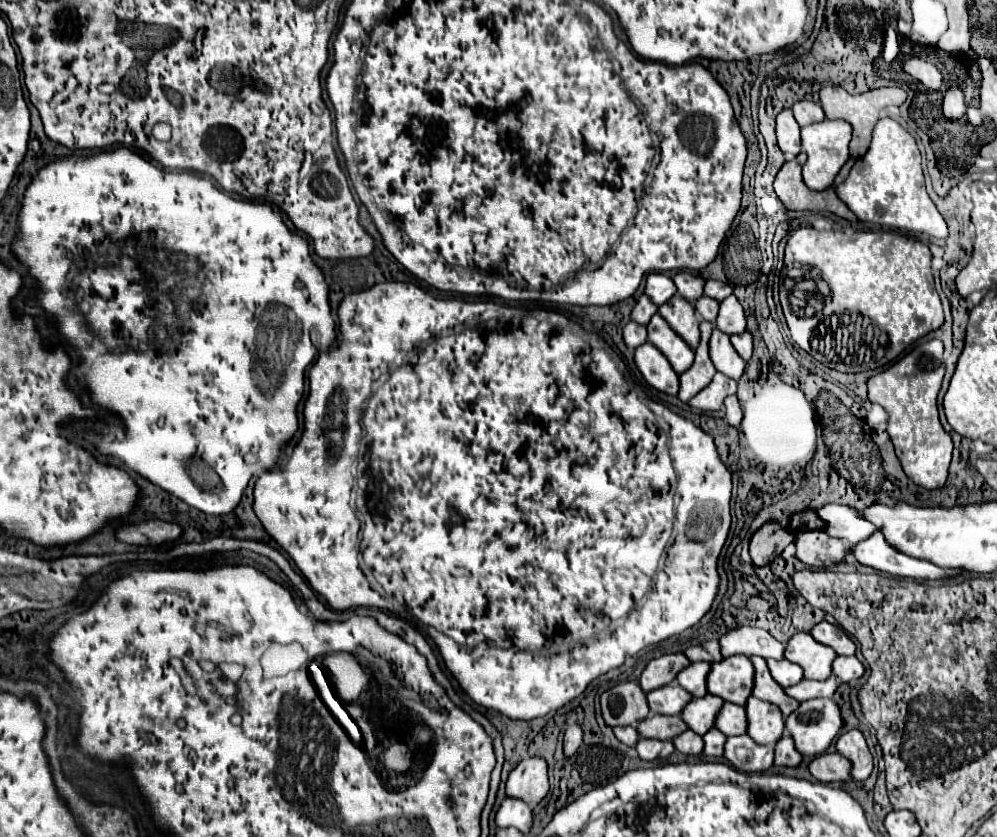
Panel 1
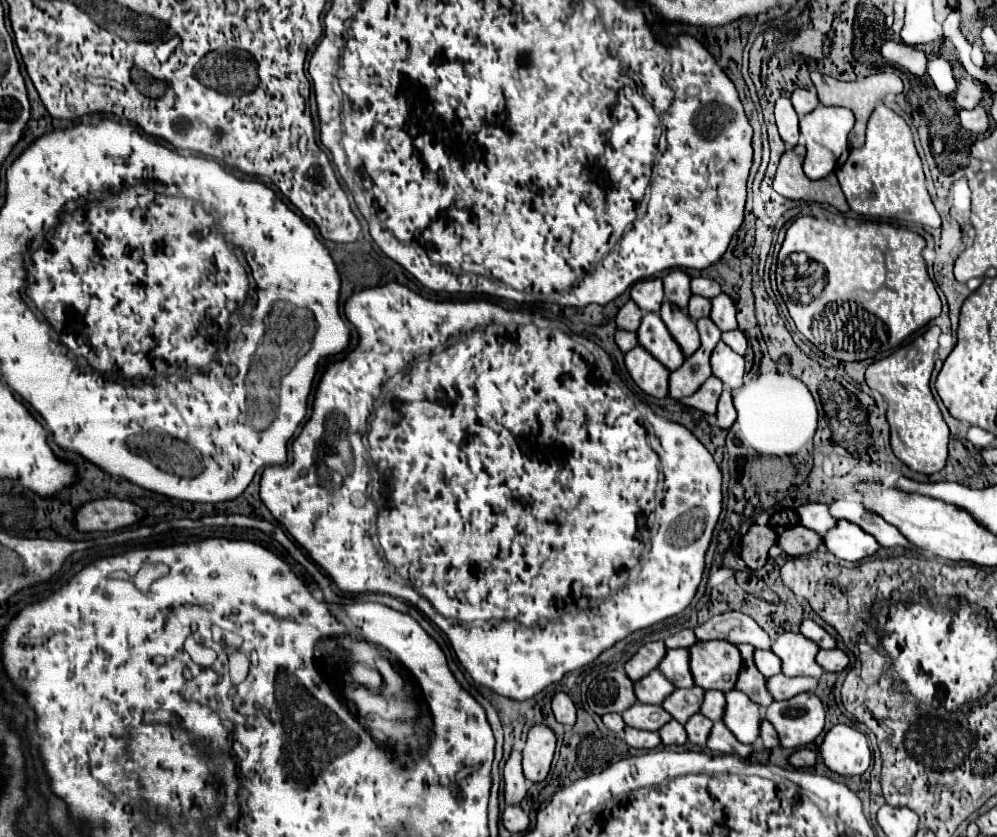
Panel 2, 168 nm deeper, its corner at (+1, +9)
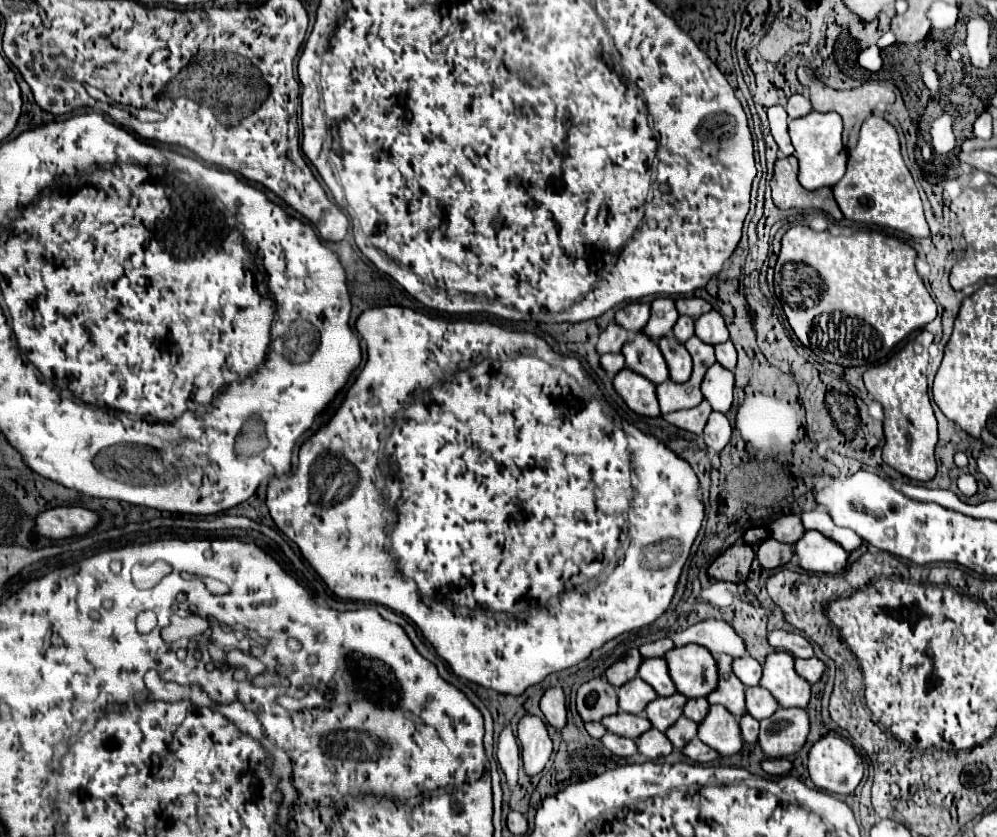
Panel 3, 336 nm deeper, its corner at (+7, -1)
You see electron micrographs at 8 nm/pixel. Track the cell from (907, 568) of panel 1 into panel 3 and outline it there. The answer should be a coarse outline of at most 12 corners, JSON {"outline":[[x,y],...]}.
{"outline":[[817,531],[793,545],[797,565],[837,575],[847,551]]}

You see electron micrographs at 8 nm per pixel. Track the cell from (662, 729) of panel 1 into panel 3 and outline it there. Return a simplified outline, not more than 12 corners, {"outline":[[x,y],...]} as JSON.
{"outline":[[623,713],[603,717],[607,731],[637,739],[651,729],[647,717]]}

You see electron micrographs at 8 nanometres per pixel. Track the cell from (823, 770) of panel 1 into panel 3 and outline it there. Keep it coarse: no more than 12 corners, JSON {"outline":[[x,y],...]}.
{"outline":[[763,759],[761,769],[773,777],[791,771],[787,759]]}

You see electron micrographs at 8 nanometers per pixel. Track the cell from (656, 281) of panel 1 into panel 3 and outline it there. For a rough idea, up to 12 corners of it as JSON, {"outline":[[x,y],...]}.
{"outline":[[629,303],[615,313],[615,323],[639,333],[649,321],[649,305]]}

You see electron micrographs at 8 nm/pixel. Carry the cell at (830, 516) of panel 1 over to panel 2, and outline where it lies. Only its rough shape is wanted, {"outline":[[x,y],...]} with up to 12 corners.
{"outline":[[823,503],[795,509],[801,525],[825,535],[839,519],[833,519]]}

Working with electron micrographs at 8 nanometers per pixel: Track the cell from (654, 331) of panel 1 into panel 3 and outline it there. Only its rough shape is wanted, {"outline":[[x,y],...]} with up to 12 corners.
{"outline":[[637,333],[623,345],[625,367],[659,385],[669,379],[657,343]]}

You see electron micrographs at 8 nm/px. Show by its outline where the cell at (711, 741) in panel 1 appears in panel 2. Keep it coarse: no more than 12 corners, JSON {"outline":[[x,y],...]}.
{"outline":[[701,715],[685,723],[693,745],[705,745],[713,723]]}

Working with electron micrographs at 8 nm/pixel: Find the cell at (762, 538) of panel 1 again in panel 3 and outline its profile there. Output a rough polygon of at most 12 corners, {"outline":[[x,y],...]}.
{"outline":[[741,543],[725,549],[707,569],[715,581],[743,583],[755,551]]}

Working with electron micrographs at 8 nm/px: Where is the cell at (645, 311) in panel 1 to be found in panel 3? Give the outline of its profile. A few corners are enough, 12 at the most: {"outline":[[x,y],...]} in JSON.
{"outline":[[609,323],[599,335],[597,353],[619,353],[629,333]]}

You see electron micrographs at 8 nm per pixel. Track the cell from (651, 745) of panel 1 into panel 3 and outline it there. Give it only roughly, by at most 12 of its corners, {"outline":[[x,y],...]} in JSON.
{"outline":[[605,733],[601,743],[619,757],[637,753],[633,739]]}

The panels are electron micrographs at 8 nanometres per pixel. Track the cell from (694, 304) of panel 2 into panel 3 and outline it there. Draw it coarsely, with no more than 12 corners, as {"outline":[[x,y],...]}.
{"outline":[[679,317],[673,337],[685,343],[693,337],[693,319]]}

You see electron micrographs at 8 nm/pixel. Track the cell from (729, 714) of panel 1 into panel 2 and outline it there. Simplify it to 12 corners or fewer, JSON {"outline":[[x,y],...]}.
{"outline":[[707,691],[701,713],[711,721],[723,721],[725,693]]}

